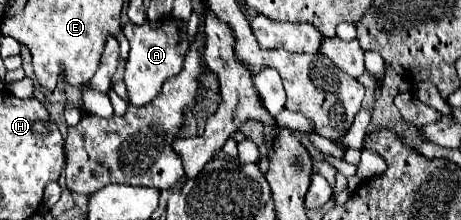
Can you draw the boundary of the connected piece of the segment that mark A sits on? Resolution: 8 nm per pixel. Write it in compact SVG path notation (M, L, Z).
M166 17L158 21L146 21L142 25L128 23L122 27L122 31L130 43L130 53L128 53L126 69L124 69L124 85L128 91L128 103L142 107L160 95L160 89L166 79L178 75L182 70L188 51L186 23L174 17Z

